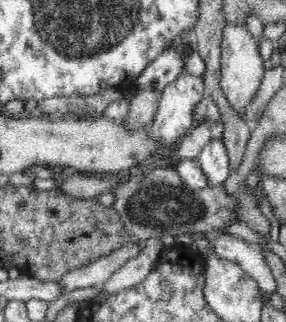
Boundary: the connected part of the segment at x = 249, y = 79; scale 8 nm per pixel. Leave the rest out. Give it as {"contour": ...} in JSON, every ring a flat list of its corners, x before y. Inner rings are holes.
{"contour":[[244,24,227,25,222,30,220,85,229,104,238,114,245,110,245,106,249,106,253,94,257,94,261,86,266,71,263,62,263,58,259,55,258,41,247,31]]}

